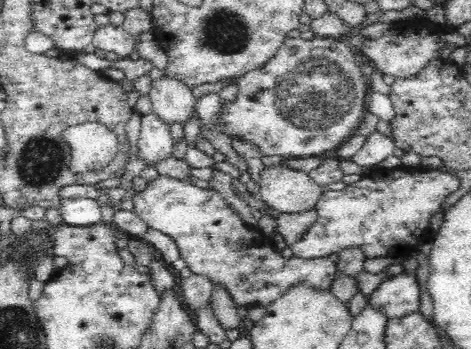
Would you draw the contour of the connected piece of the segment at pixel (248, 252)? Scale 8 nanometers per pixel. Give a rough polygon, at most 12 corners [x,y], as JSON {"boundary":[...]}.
{"boundary":[[159,175],[134,195],[193,274],[235,307],[297,282],[330,287],[337,263],[284,258],[216,191]]}

